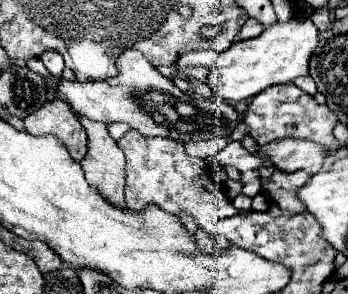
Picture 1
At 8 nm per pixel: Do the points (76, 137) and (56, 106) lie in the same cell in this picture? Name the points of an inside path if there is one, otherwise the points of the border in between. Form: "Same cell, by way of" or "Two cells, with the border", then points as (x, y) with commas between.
Same cell, by way of (77, 132)

